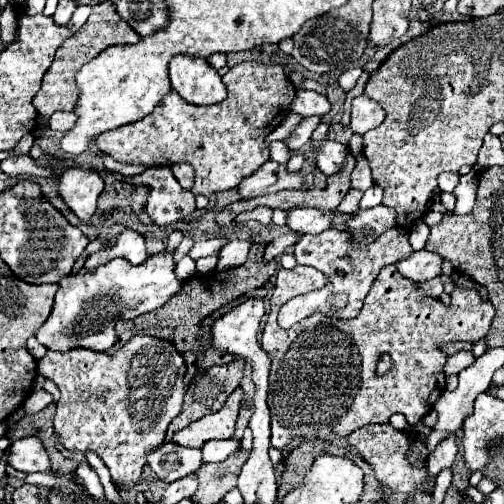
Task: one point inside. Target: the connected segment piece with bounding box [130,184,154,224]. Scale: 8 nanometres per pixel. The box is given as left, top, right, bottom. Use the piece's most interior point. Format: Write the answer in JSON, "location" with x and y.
{"location":[138,202]}

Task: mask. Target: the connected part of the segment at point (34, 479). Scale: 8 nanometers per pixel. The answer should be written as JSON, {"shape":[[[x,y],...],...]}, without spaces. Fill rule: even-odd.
{"shape":[[[40,472],[28,474],[28,476],[26,476],[26,482],[38,486],[46,486],[46,488],[56,488],[56,486],[58,486],[58,478],[50,476],[50,474],[40,474]]]}

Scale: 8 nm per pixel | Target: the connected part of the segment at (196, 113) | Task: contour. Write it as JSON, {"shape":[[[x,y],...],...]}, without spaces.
{"shape":[[[242,62],[228,70],[224,76],[224,84],[228,90],[228,96],[224,102],[214,106],[192,106],[186,104],[176,92],[170,92],[164,100],[158,102],[152,114],[142,118],[140,122],[134,122],[130,126],[122,126],[116,130],[108,130],[96,138],[96,146],[120,162],[134,162],[134,164],[146,164],[152,166],[170,166],[178,162],[188,162],[196,170],[196,182],[194,182],[194,196],[204,194],[210,196],[220,190],[232,190],[236,188],[248,174],[254,174],[266,160],[268,148],[266,148],[266,136],[274,130],[278,122],[284,120],[284,114],[290,112],[290,102],[296,94],[290,78],[284,72],[284,66],[274,64],[258,64],[258,62]]]}

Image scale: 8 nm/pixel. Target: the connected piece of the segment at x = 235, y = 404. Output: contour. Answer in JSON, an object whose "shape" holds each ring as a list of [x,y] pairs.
{"shape":[[[238,388],[236,392],[230,394],[230,398],[226,400],[226,404],[220,412],[204,416],[200,420],[192,422],[190,426],[186,426],[184,430],[178,430],[172,438],[172,442],[180,444],[180,446],[188,446],[188,448],[202,448],[204,442],[208,442],[208,440],[232,438],[240,402],[242,402],[242,388]]]}

